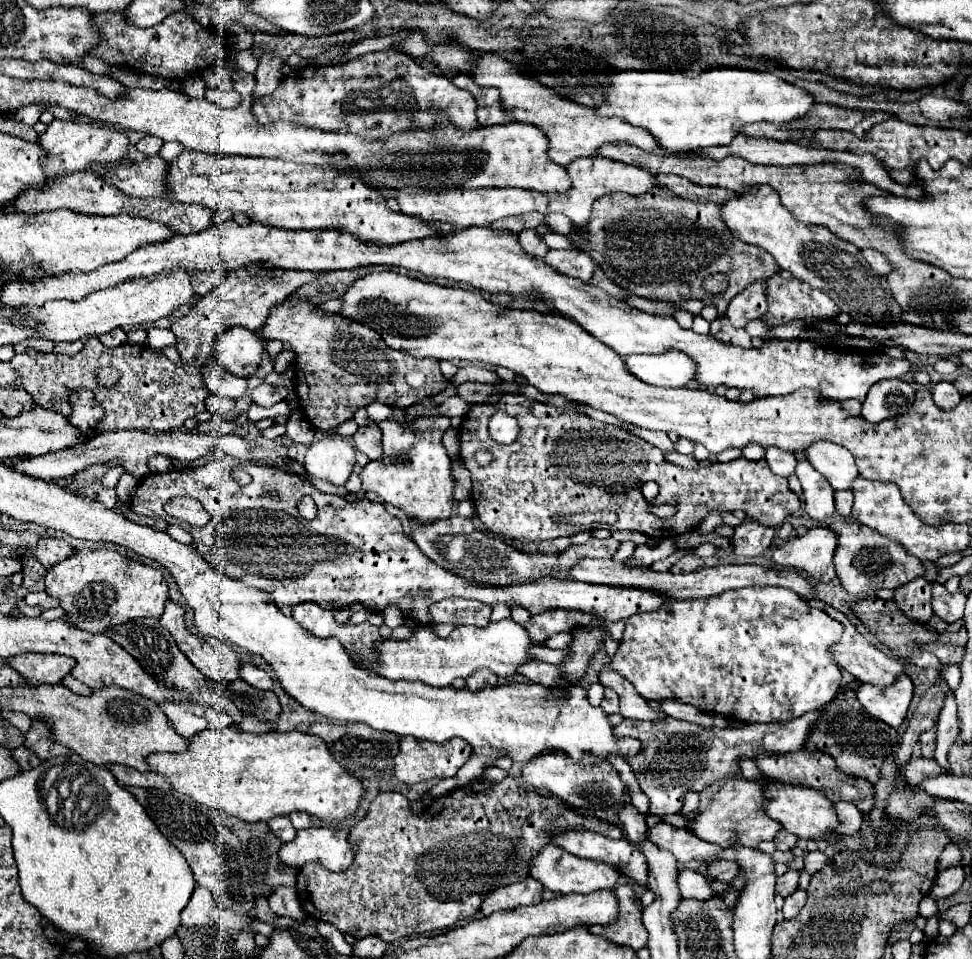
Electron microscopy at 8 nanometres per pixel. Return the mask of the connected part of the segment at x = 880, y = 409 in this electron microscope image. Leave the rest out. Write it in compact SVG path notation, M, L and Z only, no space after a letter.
M885 379L875 383L867 399L863 401L861 417L869 423L879 423L883 419L891 419L909 411L915 401L915 391L907 381L901 379Z

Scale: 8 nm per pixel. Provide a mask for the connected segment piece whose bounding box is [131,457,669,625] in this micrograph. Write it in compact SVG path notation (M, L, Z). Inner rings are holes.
M225 457L195 469L149 473L133 493L131 511L137 515L159 517L169 525L179 525L177 519L165 513L163 505L175 495L197 499L211 515L207 525L197 527L197 533L191 533L197 553L201 553L201 557L217 571L271 593L277 607L315 601L333 611L359 601L369 609L383 611L387 605L397 605L407 619L427 625L427 607L431 603L445 597L463 597L479 599L487 605L519 603L533 615L549 609L581 611L595 615L605 623L613 623L635 613L655 611L669 601L667 595L653 589L591 585L553 577L499 587L475 583L435 565L435 561L431 561L415 541L403 533L401 521L389 515L381 503L367 499L347 501L339 495L327 495L301 477L257 465L247 465L253 481L241 487L231 477L235 467L239 467L239 461ZM305 495L317 499L317 517L311 521L299 515L299 503ZM221 519L223 535L215 535Z

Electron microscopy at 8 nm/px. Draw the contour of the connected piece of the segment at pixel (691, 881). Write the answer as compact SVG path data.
M683 869L679 871L679 889L683 899L697 899L697 901L707 901L713 897L713 891L709 889L709 881L705 875L691 871L691 869Z

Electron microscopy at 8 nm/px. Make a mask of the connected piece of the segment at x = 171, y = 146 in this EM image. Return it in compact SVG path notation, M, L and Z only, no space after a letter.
M167 141L167 143L163 143L163 147L159 151L159 157L167 159L167 161L175 161L175 157L179 157L179 153L183 153L183 151L185 151L183 145L179 145L175 141Z

